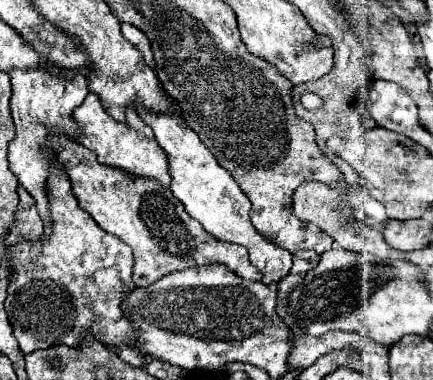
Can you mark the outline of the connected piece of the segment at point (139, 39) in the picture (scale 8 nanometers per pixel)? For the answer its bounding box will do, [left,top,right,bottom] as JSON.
[122,24,154,66]

